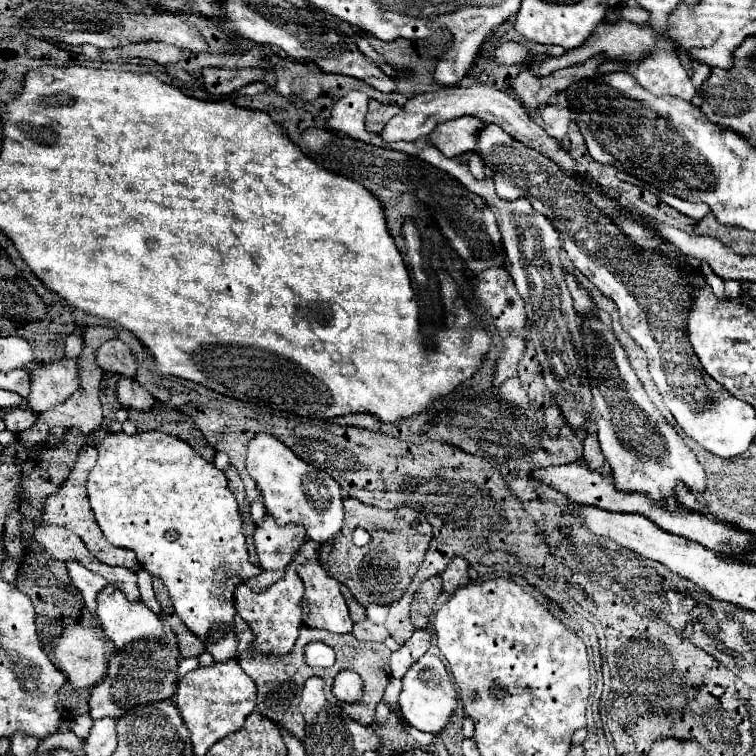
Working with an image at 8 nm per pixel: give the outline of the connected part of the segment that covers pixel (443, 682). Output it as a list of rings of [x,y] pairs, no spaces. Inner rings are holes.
[[[424,654],[402,678],[404,686],[400,692],[400,710],[404,714],[404,718],[418,730],[422,732],[430,732],[430,734],[442,734],[448,724],[450,718],[454,714],[454,708],[458,704],[458,696],[454,690],[454,684],[442,664],[442,660],[434,654]]]

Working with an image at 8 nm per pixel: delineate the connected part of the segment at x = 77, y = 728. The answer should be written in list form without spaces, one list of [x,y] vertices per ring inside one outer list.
[[[88,714],[78,716],[78,718],[72,722],[72,732],[74,732],[76,736],[80,736],[80,738],[86,738],[86,736],[90,734],[92,724],[94,724],[94,720],[92,720]]]

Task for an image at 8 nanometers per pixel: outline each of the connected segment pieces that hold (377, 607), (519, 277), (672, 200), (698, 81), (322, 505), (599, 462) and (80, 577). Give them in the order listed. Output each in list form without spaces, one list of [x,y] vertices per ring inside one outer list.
[[[372,604],[370,606],[370,612],[368,612],[370,620],[376,622],[376,624],[384,624],[386,614],[388,614],[388,606],[382,606],[382,604]]]
[[[348,92],[344,98],[336,100],[332,106],[332,116],[328,120],[330,128],[344,132],[346,136],[354,140],[362,140],[380,148],[388,150],[398,150],[408,156],[420,158],[438,170],[450,174],[456,178],[460,184],[464,184],[468,190],[472,190],[476,196],[484,198],[490,210],[496,216],[502,240],[504,240],[504,250],[510,262],[510,278],[514,280],[518,294],[524,298],[524,308],[526,308],[526,324],[530,338],[536,346],[536,356],[542,366],[542,374],[546,380],[546,386],[554,394],[556,404],[560,406],[566,422],[576,428],[574,432],[580,432],[584,426],[586,416],[592,412],[592,394],[590,394],[590,382],[586,378],[586,352],[584,352],[584,342],[578,326],[578,314],[572,306],[572,296],[566,288],[564,280],[564,270],[560,262],[560,234],[552,226],[552,222],[536,212],[532,204],[526,198],[518,200],[502,200],[498,198],[492,177],[484,180],[477,180],[470,174],[466,162],[456,156],[456,158],[446,158],[436,146],[430,144],[430,138],[418,138],[414,142],[384,142],[380,134],[372,134],[364,126],[364,118],[368,112],[368,96],[364,92]]]
[[[658,192],[658,196],[660,196],[666,204],[670,204],[674,210],[678,210],[678,212],[682,212],[682,214],[694,218],[694,220],[702,220],[702,218],[710,212],[710,208],[708,208],[706,204],[692,204],[692,202],[686,202],[686,200],[682,200],[682,198],[670,196],[670,194],[666,194],[666,192]]]
[[[690,62],[690,66],[692,66],[692,82],[694,82],[694,88],[700,90],[700,86],[702,86],[702,84],[708,80],[708,76],[710,76],[710,68],[704,66],[704,64],[694,64],[694,62]]]
[[[260,432],[248,442],[246,470],[262,490],[268,514],[272,514],[280,524],[304,524],[308,536],[314,542],[328,542],[342,530],[344,508],[340,500],[338,482],[330,474],[316,470],[312,464],[300,460],[276,436]]]
[[[590,428],[582,440],[584,444],[584,464],[588,468],[594,468],[596,472],[602,472],[602,474],[610,474],[608,470],[608,464],[606,464],[606,458],[600,450],[600,444],[598,444],[598,438],[596,438],[596,430]]]
[[[68,560],[66,562],[66,568],[68,568],[68,576],[72,580],[72,584],[82,592],[82,598],[88,606],[90,612],[96,612],[96,594],[108,584],[102,576],[96,576],[92,574],[88,568],[84,568],[80,562],[74,562],[74,560]]]

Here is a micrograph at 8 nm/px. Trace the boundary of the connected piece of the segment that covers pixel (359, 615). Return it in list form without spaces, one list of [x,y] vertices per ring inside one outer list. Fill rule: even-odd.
[[[342,586],[342,596],[346,598],[346,604],[348,604],[348,610],[350,610],[350,616],[352,616],[352,620],[354,622],[358,622],[358,620],[364,620],[366,618],[366,610],[358,604],[358,600],[350,594],[350,590],[346,588],[346,586]]]

